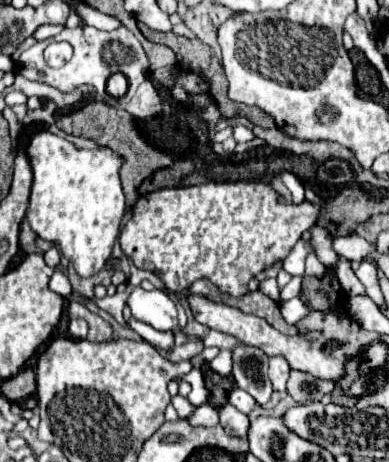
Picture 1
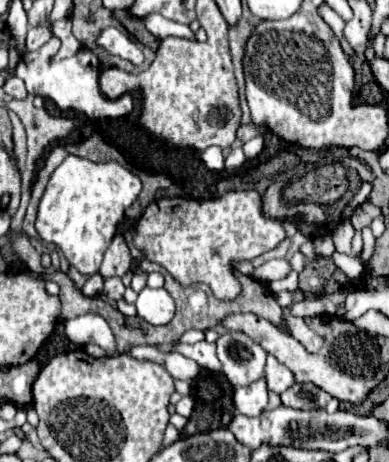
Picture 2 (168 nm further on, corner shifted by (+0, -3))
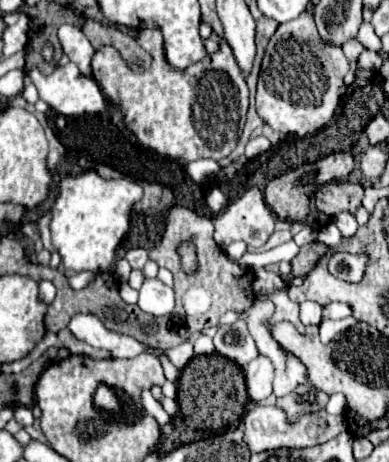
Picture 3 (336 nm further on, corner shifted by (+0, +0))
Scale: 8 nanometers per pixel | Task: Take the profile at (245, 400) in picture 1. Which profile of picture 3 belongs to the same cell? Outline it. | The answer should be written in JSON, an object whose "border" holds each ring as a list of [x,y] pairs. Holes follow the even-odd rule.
{"border":[[[258,356],[248,364],[244,370],[246,378],[246,390],[250,402],[262,402],[272,394],[272,380],[274,380],[274,368],[272,362],[266,356]]]}

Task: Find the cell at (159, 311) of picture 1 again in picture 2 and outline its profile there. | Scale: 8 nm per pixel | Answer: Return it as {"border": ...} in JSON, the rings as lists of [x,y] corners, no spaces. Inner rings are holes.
{"border":[[[142,289],[136,299],[136,309],[142,319],[152,325],[166,325],[174,317],[174,299],[166,289]]]}

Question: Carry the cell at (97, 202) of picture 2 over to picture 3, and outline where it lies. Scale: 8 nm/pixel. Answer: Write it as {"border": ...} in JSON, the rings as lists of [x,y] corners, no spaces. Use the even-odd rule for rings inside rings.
{"border":[[[96,170],[66,174],[58,184],[58,196],[52,206],[52,242],[68,270],[106,272],[112,266],[114,252],[130,226],[130,210],[142,198],[142,186],[118,178],[104,180]]]}

